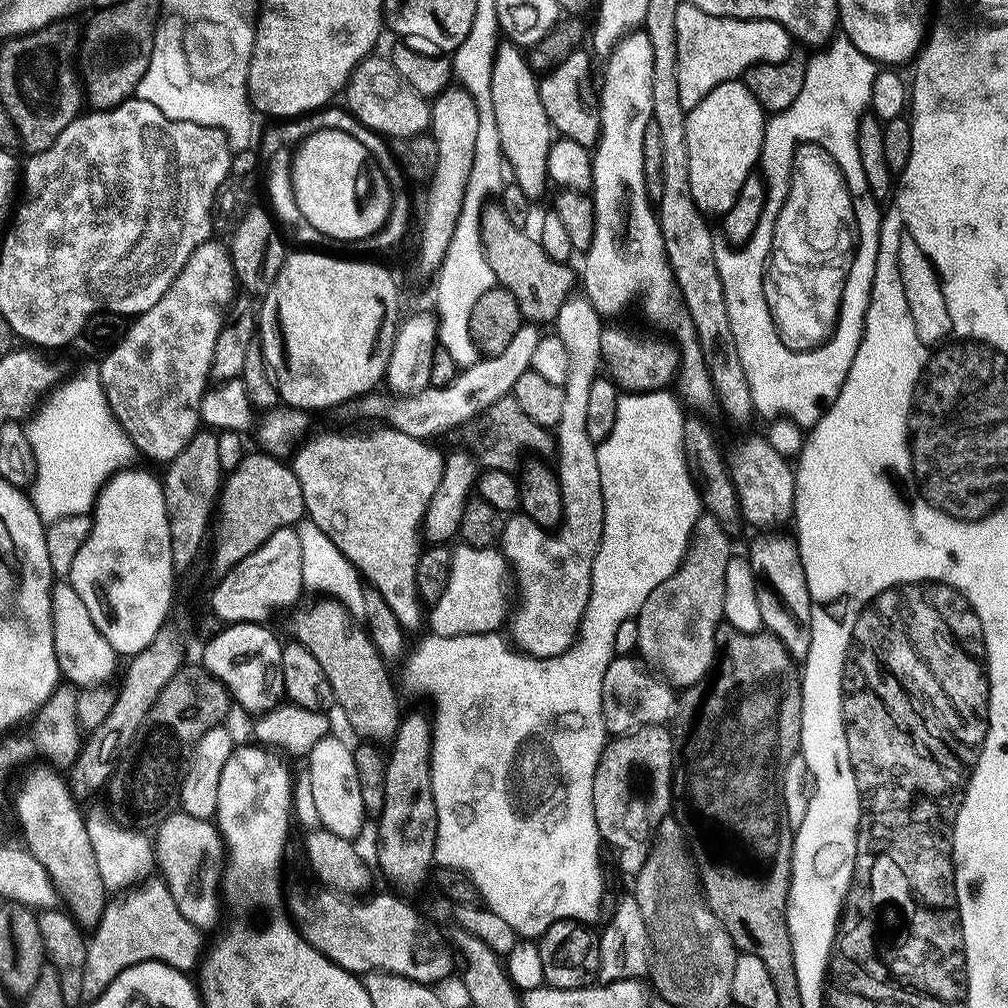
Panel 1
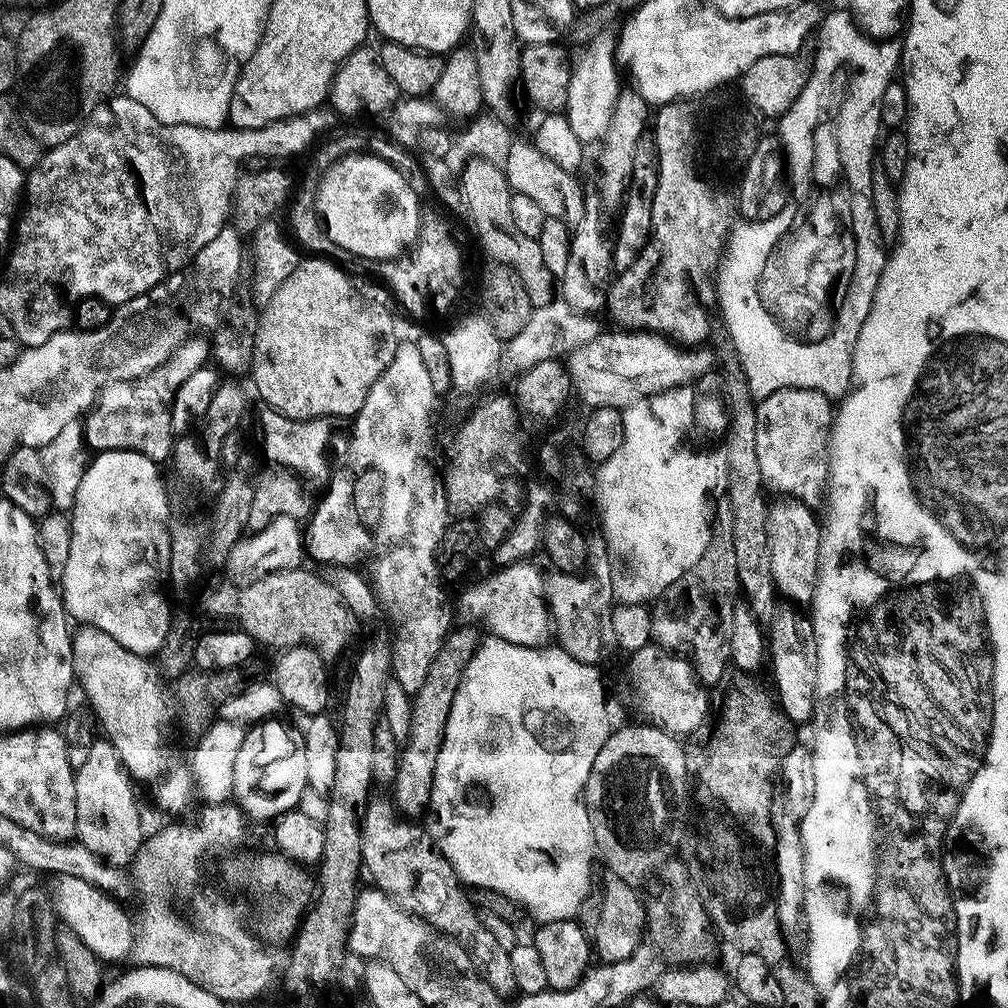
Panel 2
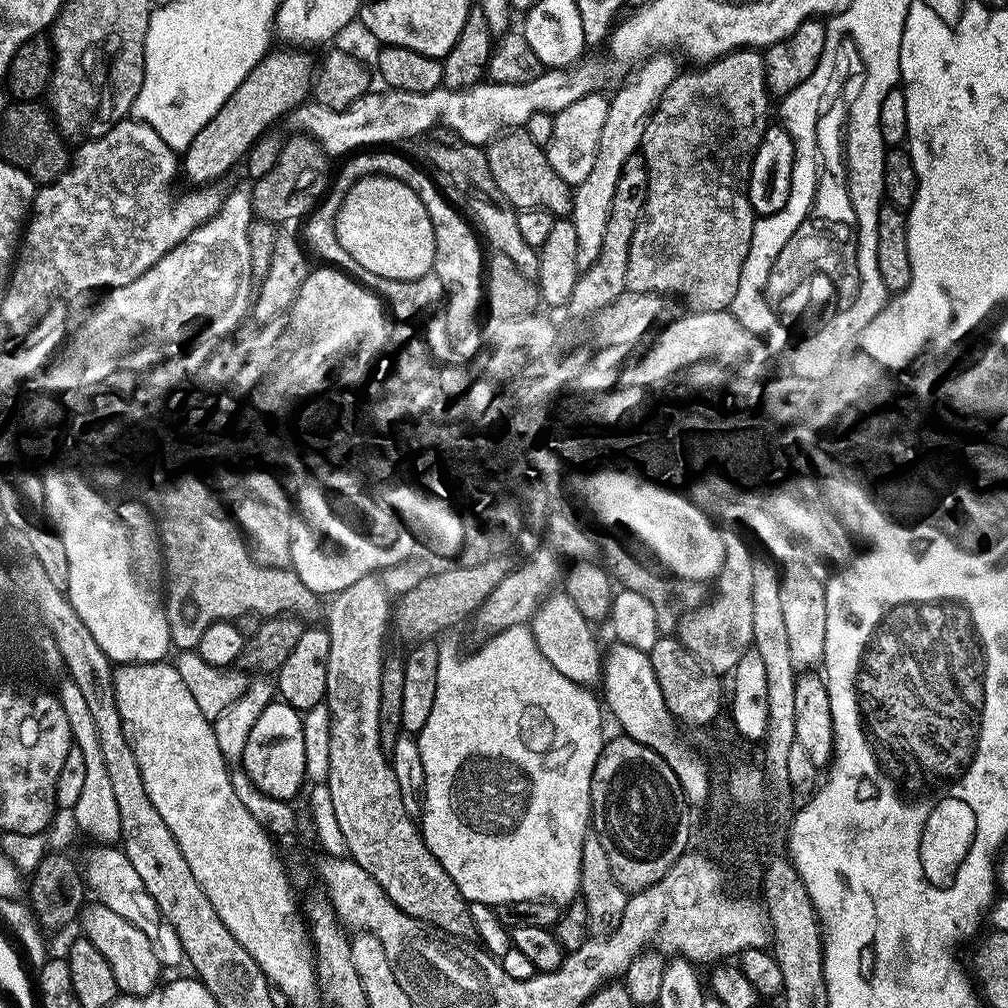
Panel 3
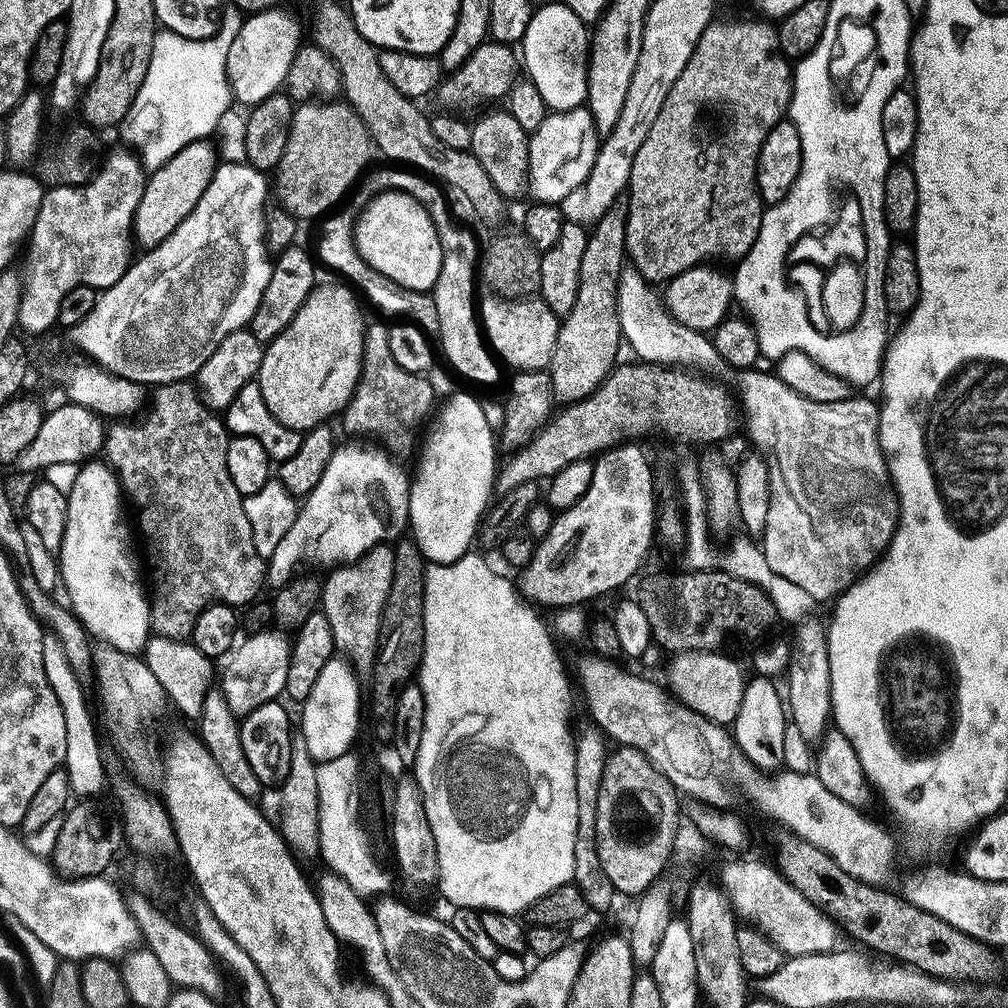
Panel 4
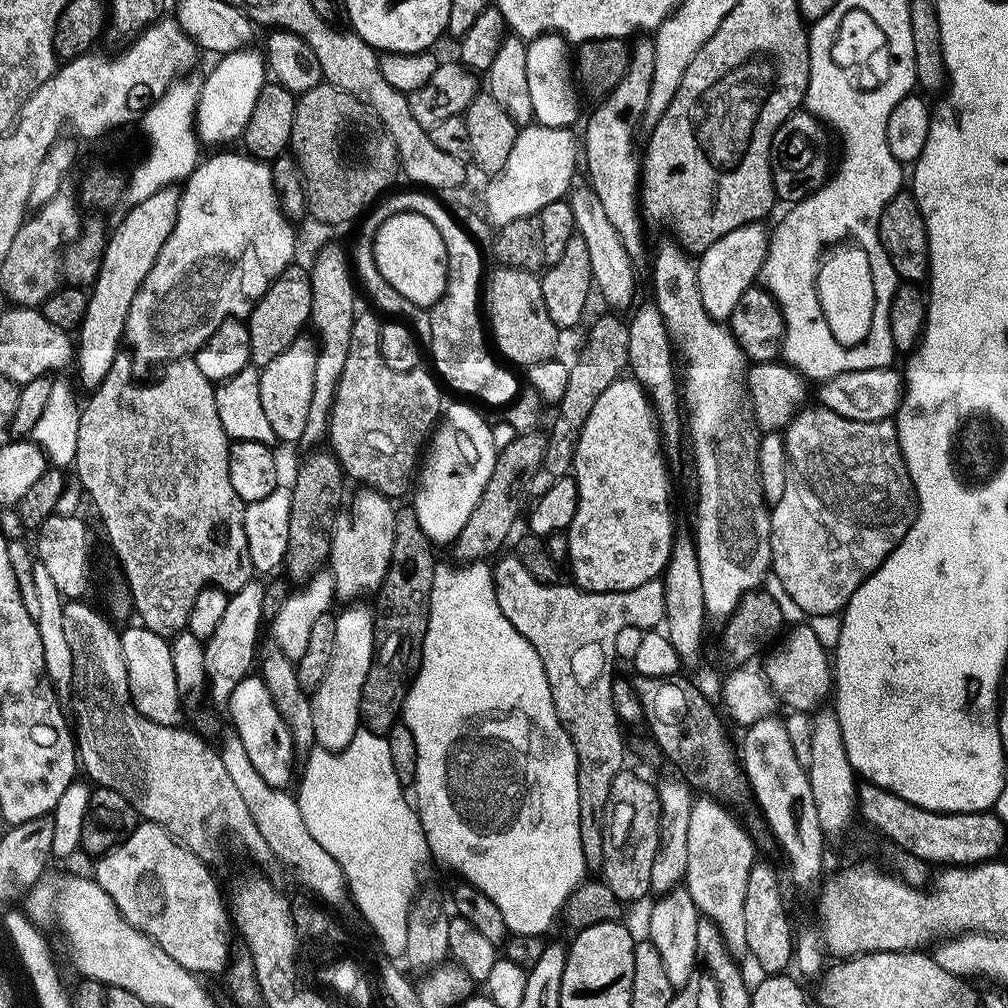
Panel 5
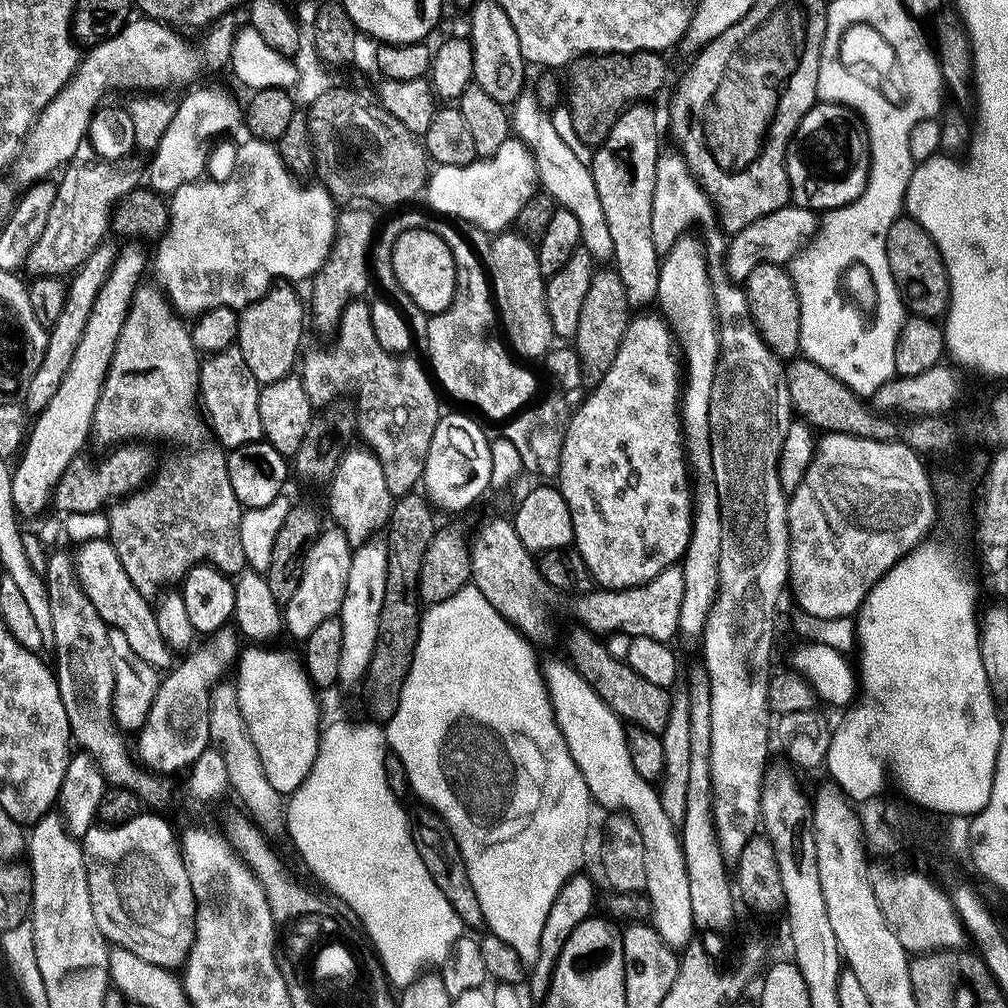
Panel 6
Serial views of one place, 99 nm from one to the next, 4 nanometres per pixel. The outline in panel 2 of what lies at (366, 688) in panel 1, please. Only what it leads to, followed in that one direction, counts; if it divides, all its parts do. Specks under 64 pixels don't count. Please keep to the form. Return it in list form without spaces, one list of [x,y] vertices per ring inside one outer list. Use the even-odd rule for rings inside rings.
[[[306,569],[280,571],[278,574],[244,585],[222,586],[209,594],[204,606],[212,616],[236,620],[240,624],[239,629],[261,647],[276,648],[278,652],[303,646],[311,647],[319,653],[325,663],[333,664],[347,650],[353,640],[358,622],[335,583],[329,579],[326,581]]]

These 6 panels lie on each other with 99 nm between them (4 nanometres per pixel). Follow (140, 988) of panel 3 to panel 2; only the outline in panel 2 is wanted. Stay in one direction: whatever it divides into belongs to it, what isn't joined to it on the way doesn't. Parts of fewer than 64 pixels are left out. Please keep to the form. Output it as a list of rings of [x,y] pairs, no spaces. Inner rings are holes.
[[[69,876],[51,877],[50,895],[52,905],[56,907],[56,915],[59,923],[65,928],[74,930],[90,950],[105,965],[120,964],[132,955],[132,947],[135,946],[137,929],[132,926],[127,914],[119,908],[117,901],[109,893],[90,886],[90,882],[82,882],[82,878],[70,878]]]

